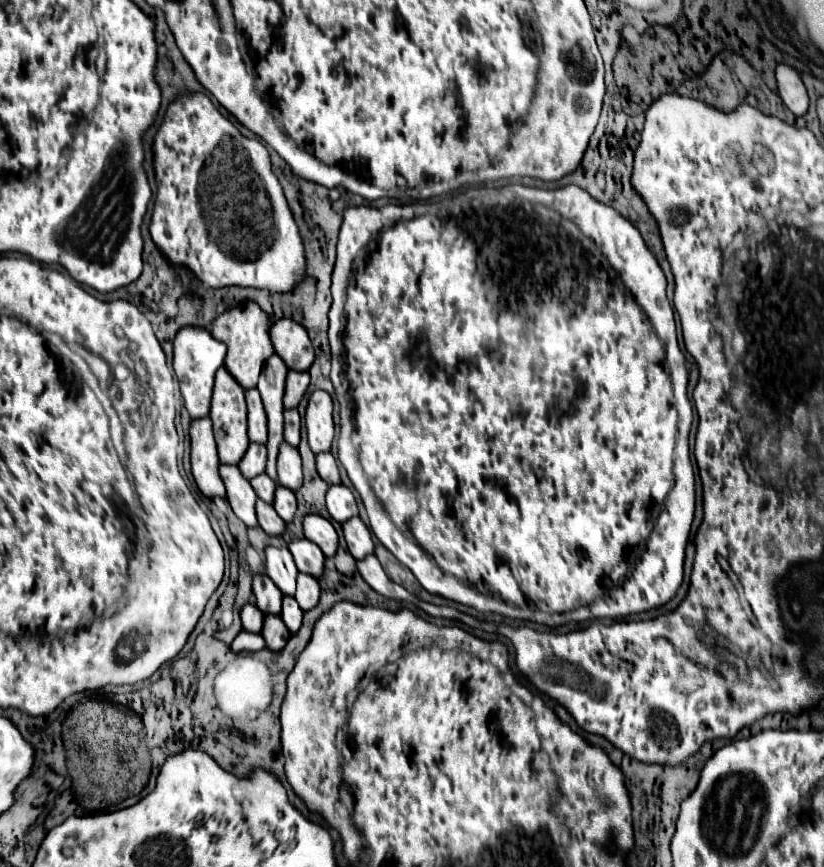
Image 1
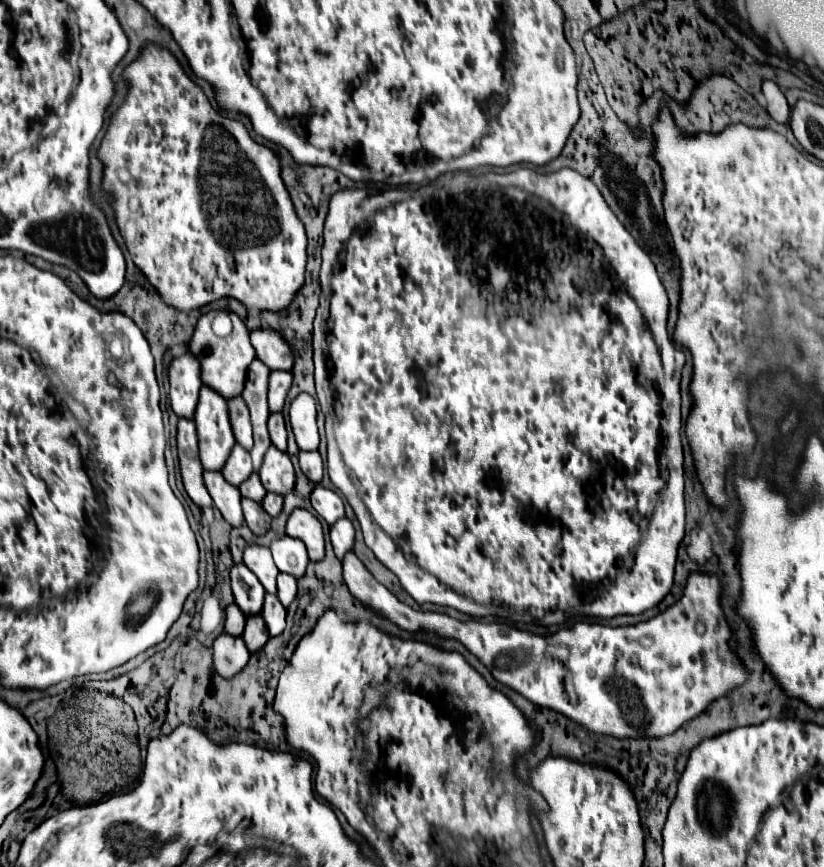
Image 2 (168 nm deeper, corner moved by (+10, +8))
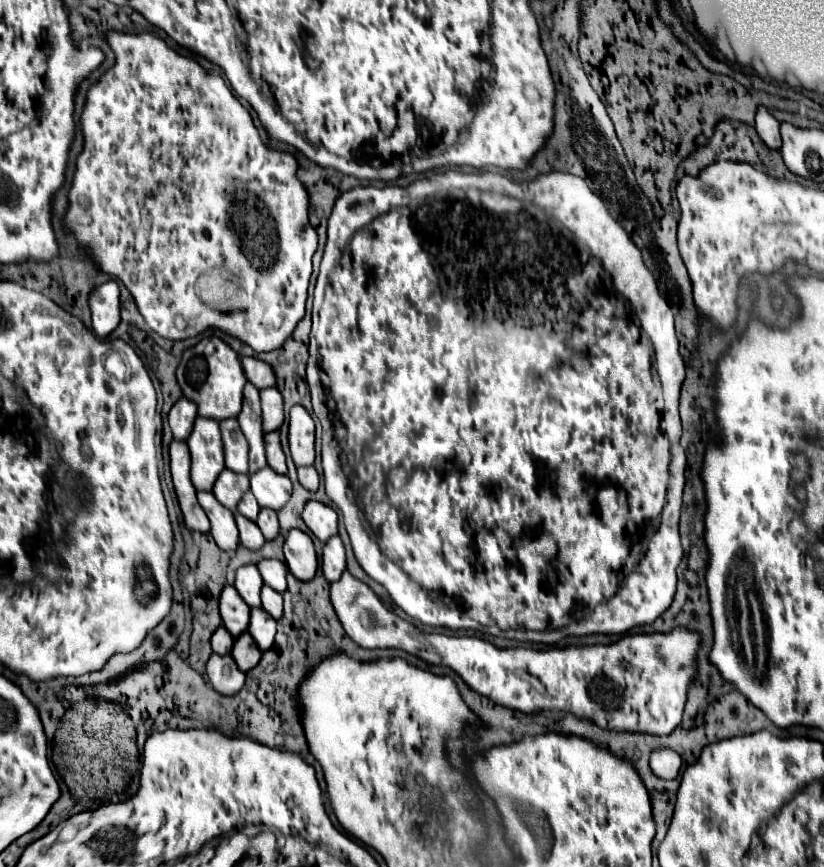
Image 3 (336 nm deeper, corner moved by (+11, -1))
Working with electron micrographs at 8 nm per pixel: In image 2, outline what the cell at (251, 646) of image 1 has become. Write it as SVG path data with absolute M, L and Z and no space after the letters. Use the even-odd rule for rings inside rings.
M221 634L213 642L213 668L223 678L233 678L249 660L249 650L241 638Z

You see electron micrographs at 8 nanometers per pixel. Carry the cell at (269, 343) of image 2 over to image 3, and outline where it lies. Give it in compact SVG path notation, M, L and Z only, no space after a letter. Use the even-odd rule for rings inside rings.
M242 357L242 365L248 381L252 381L258 389L276 385L276 373L272 371L272 365L268 365L266 361L260 361L256 357Z

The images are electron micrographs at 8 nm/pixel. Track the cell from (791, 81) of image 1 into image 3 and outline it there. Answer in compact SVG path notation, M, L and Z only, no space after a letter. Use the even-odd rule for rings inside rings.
M764 105L758 107L758 115L756 115L756 131L760 133L762 141L772 147L772 149L780 149L782 145L782 137L780 137L780 121L772 115L772 111Z

